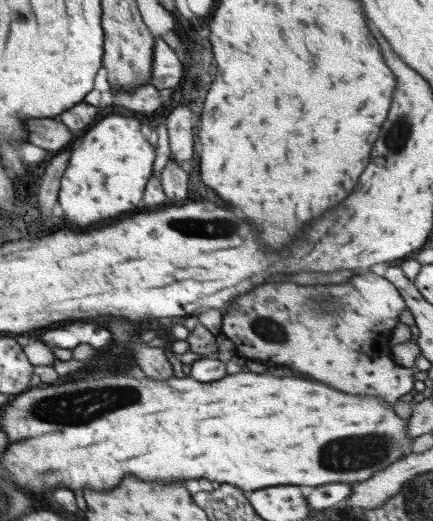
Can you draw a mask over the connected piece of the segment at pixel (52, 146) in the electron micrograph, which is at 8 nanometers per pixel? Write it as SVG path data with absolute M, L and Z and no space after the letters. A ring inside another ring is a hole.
M27 118L28 142L39 148L59 152L69 148L77 133L57 118Z

